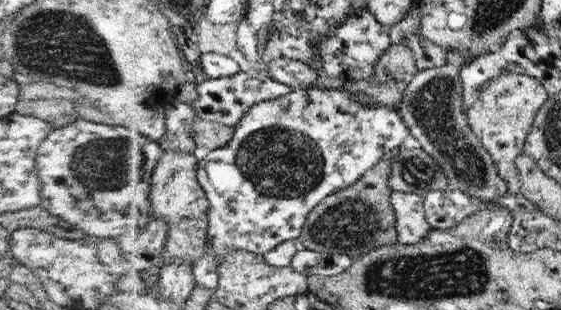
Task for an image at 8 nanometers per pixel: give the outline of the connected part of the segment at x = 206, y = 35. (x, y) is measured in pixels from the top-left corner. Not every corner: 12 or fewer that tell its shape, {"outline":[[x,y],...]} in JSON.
{"outline":[[202,17],[197,46],[237,60],[241,72],[263,68],[238,48],[240,22],[219,25]]}

